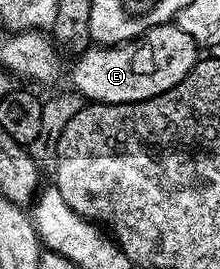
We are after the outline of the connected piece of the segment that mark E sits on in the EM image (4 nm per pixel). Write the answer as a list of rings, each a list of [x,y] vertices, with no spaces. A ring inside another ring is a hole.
[[[174,23],[154,25],[133,43],[117,47],[90,47],[70,73],[73,92],[90,103],[119,105],[142,102],[179,85],[198,62],[190,54],[192,42],[187,32]]]

